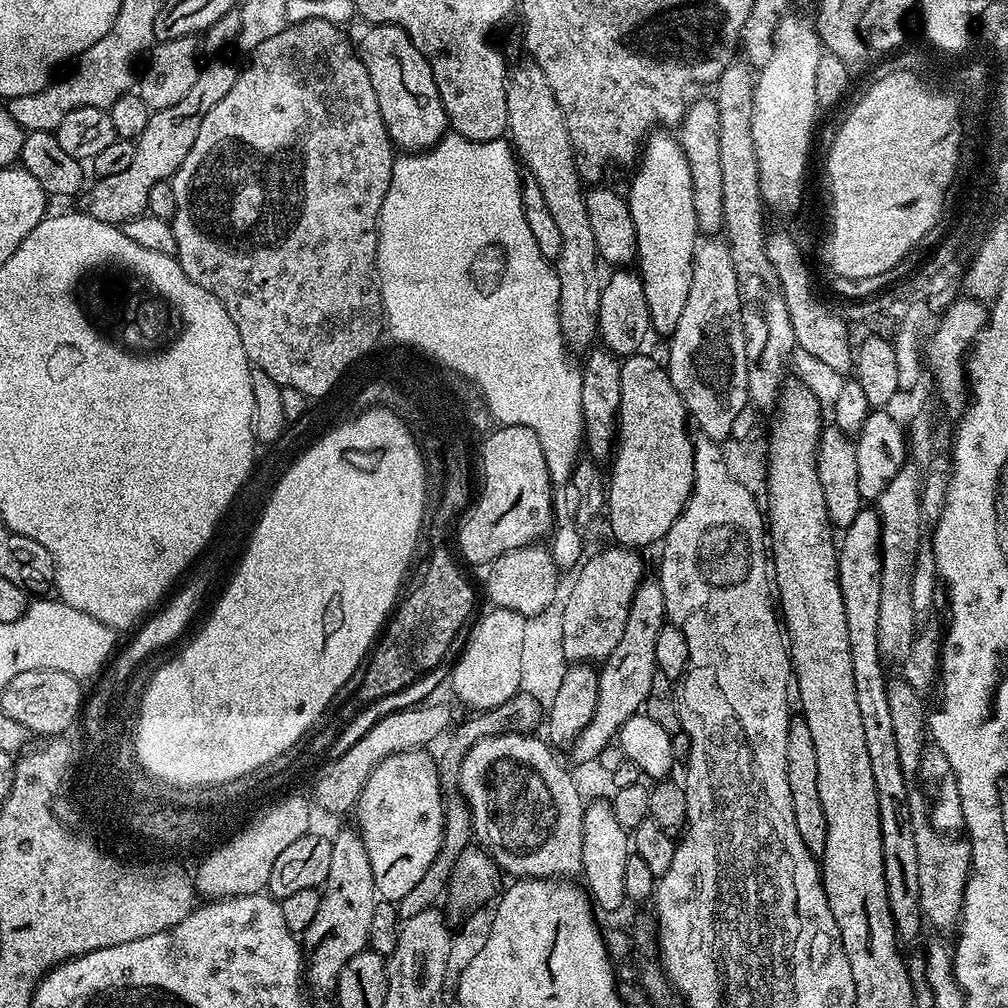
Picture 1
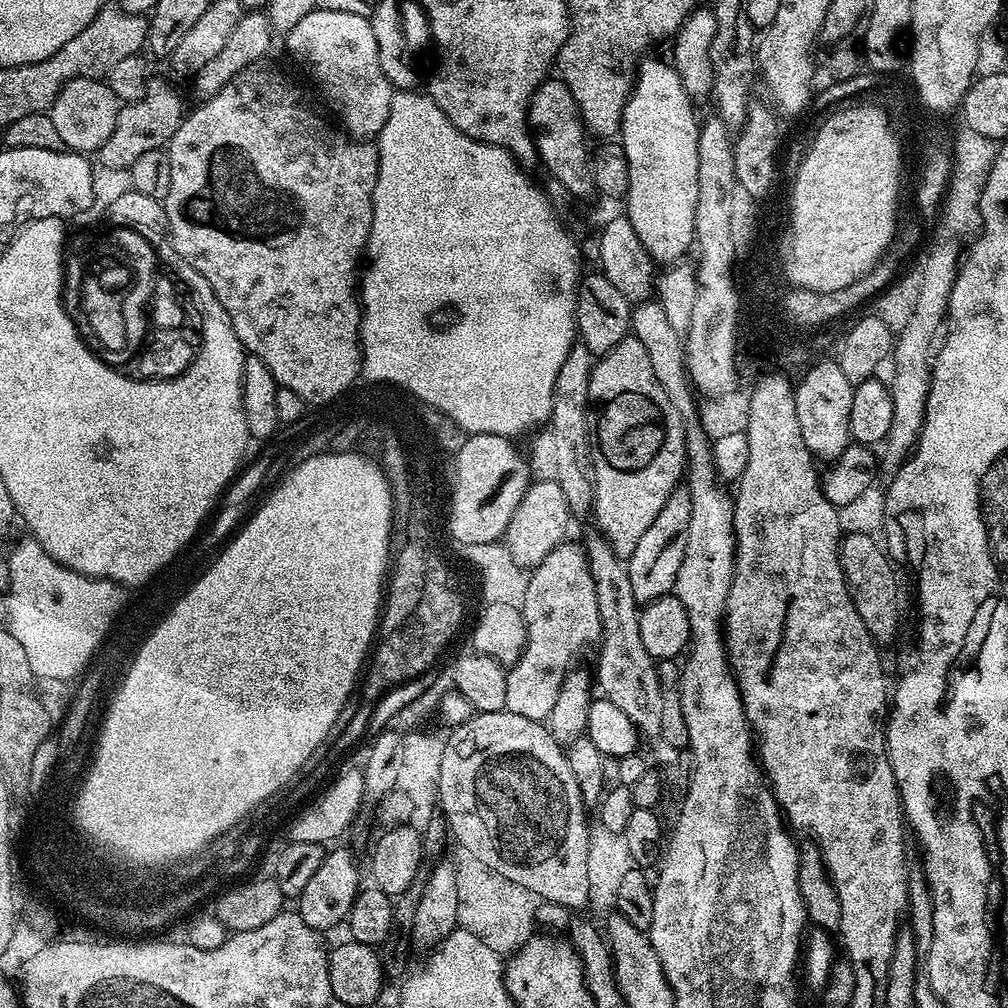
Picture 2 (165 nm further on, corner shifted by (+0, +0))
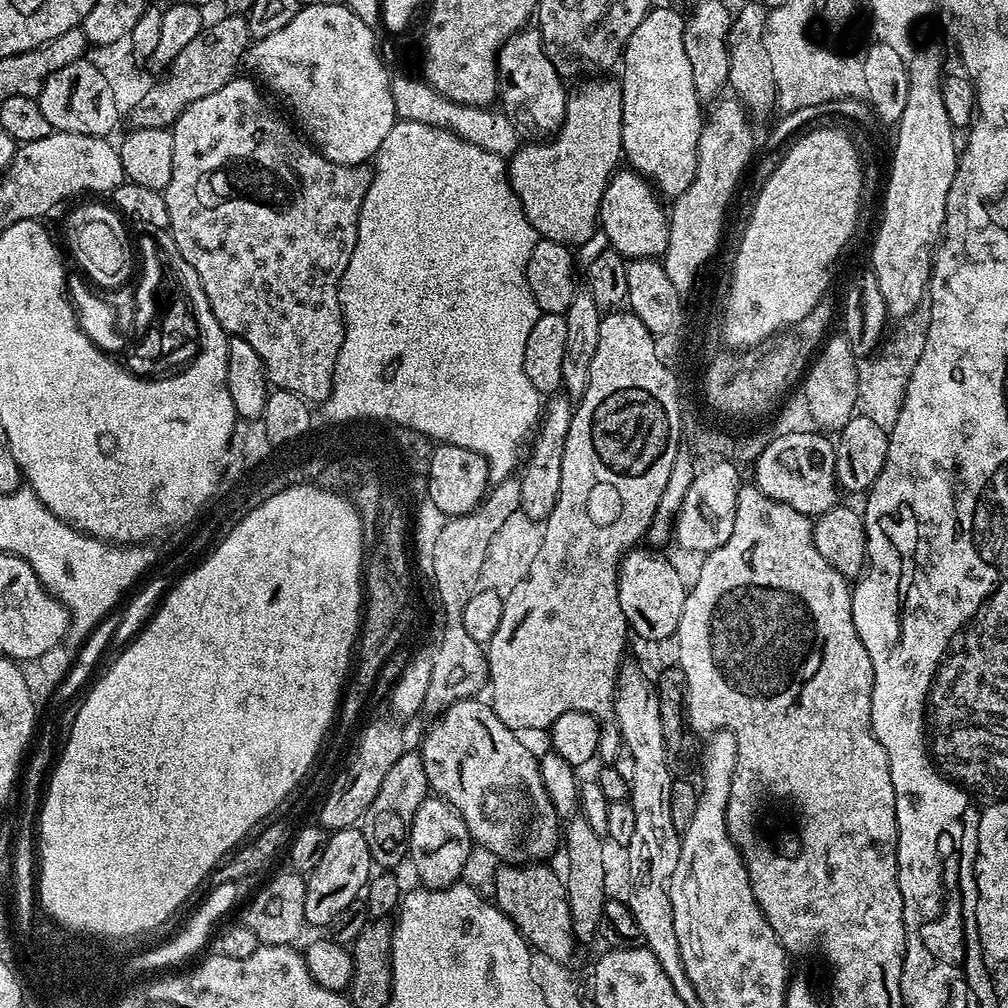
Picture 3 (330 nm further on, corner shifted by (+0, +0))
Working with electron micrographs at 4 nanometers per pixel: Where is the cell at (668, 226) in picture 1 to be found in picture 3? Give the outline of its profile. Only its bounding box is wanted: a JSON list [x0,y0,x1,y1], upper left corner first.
[622,7,704,198]

